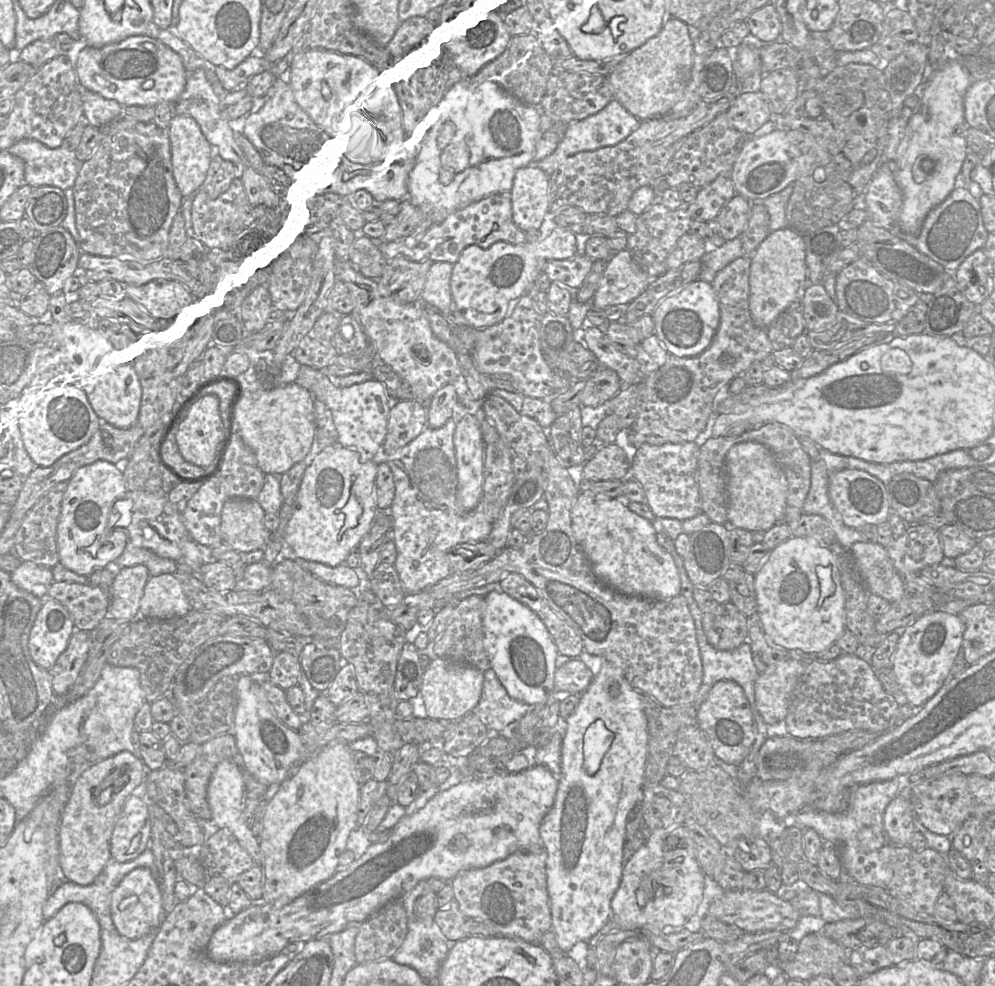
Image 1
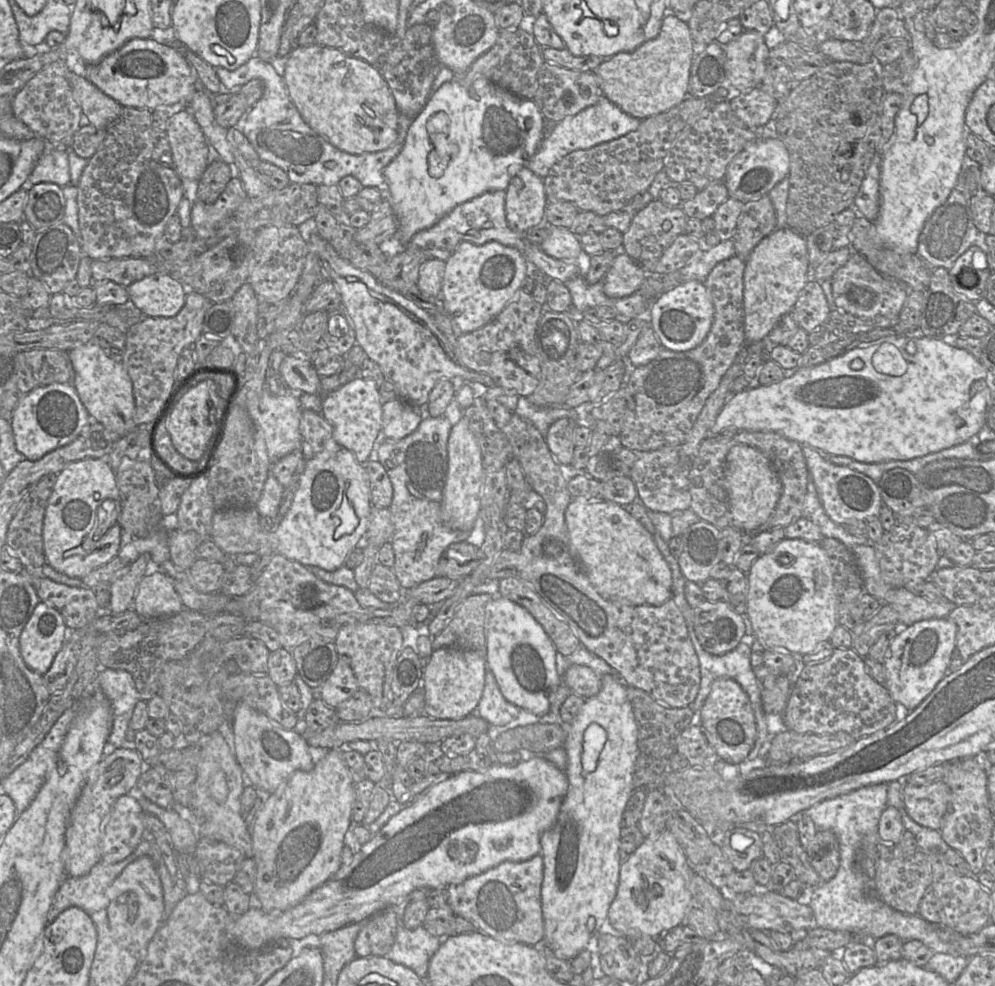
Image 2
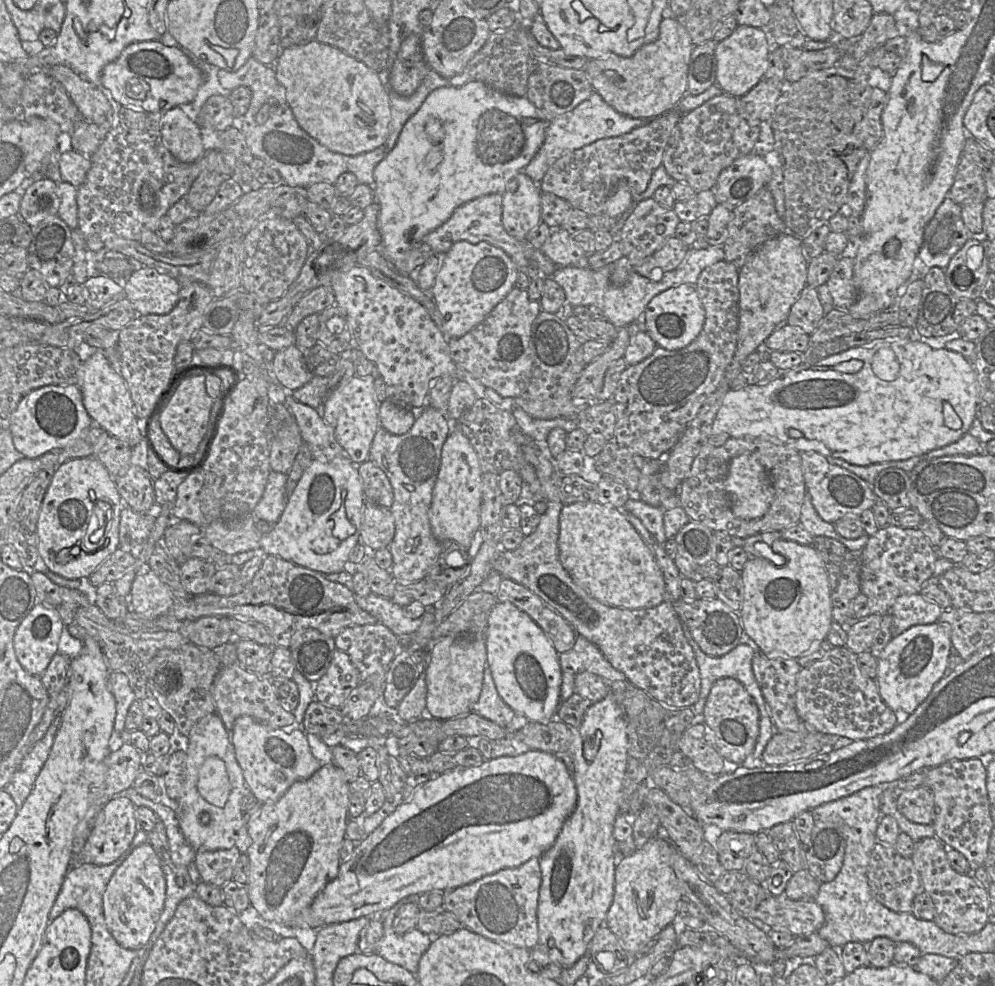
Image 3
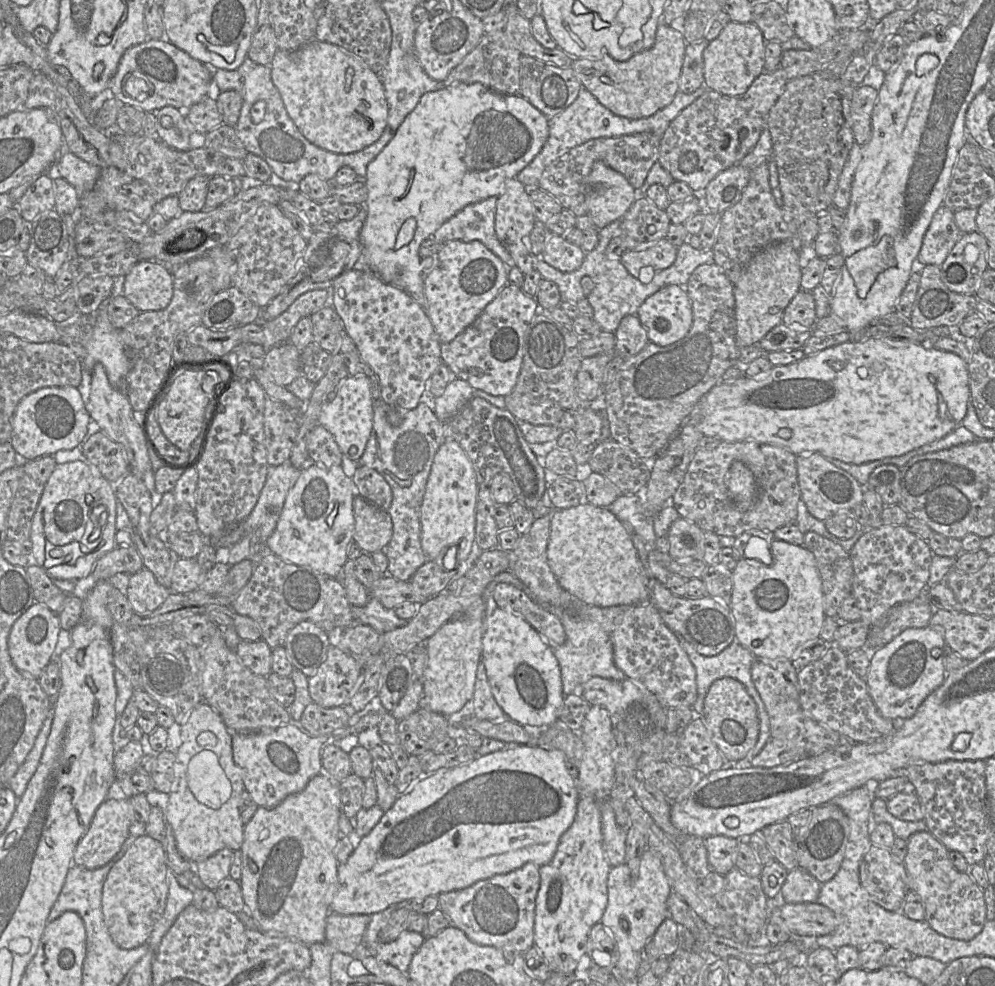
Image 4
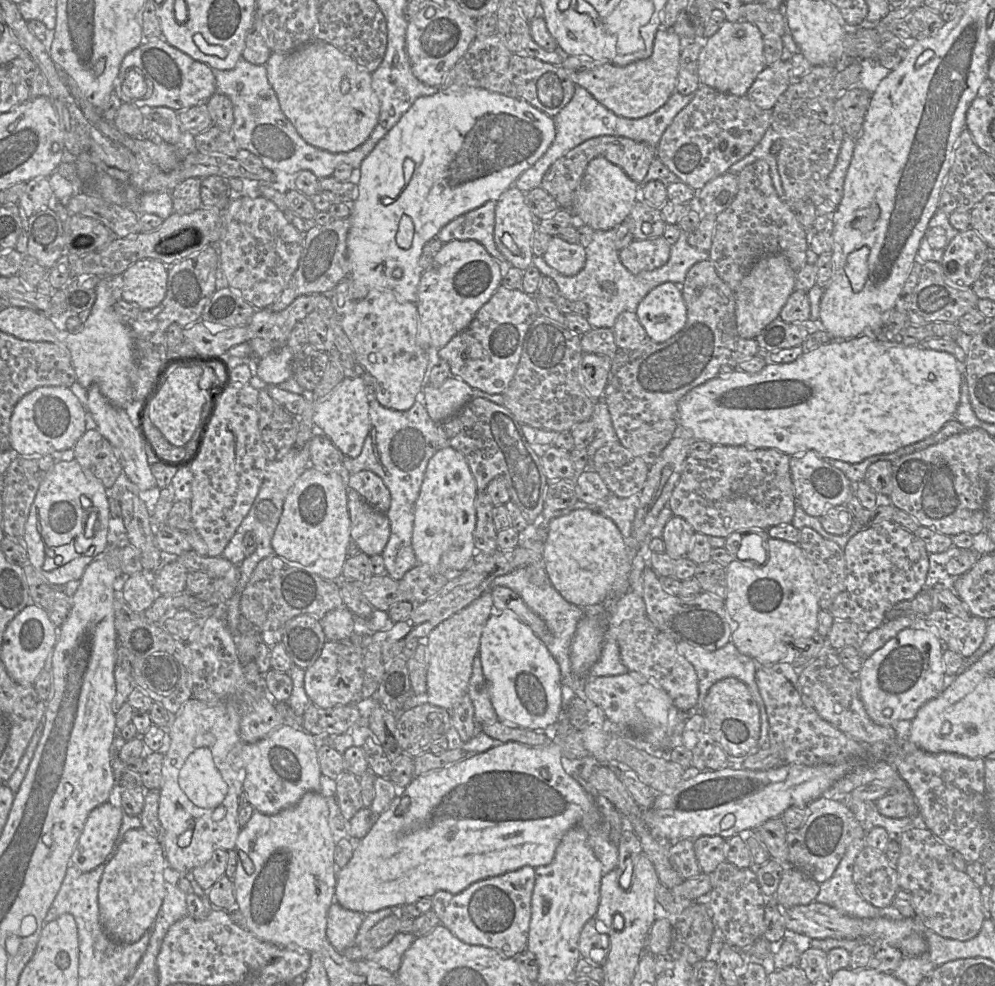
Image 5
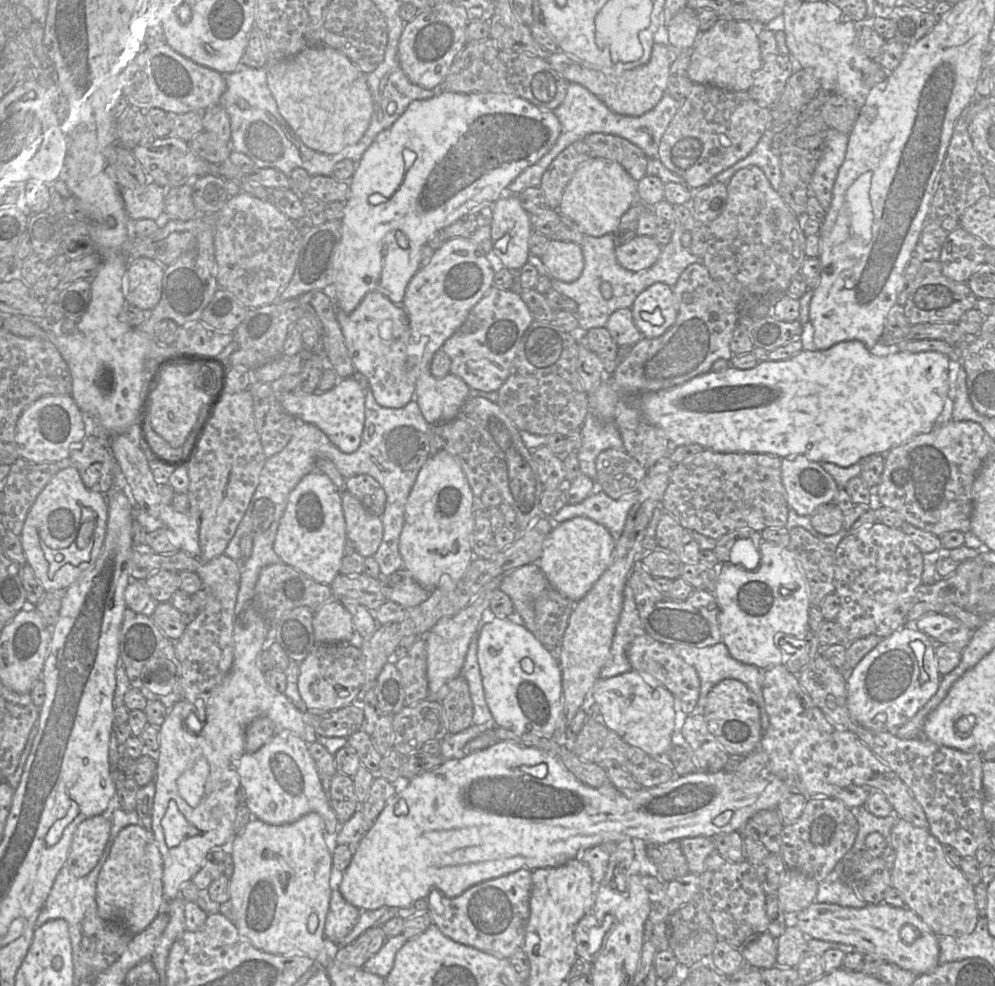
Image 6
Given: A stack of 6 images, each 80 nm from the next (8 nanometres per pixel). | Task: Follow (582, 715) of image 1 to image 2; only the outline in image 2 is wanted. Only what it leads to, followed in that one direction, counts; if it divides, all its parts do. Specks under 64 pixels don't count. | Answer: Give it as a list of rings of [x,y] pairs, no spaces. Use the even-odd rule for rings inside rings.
[[[615,675],[601,676],[601,689],[598,694],[585,699],[578,714],[568,724],[564,749],[567,754],[565,774],[569,788],[561,804],[556,824],[540,838],[544,863],[541,889],[543,941],[557,958],[564,960],[571,961],[586,949],[593,936],[604,932],[617,933],[607,924],[608,910],[618,888],[623,812],[634,790],[633,772],[638,756],[638,729],[626,689],[627,686]],[[589,917],[596,920],[591,931],[586,925]]]

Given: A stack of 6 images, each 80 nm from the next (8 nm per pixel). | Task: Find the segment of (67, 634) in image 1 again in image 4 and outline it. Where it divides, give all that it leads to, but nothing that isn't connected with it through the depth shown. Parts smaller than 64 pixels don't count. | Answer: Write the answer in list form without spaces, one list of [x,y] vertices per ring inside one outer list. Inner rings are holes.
[[[35,602],[14,622],[8,637],[8,651],[16,668],[27,676],[39,679],[52,661],[60,630],[58,615],[45,604]]]

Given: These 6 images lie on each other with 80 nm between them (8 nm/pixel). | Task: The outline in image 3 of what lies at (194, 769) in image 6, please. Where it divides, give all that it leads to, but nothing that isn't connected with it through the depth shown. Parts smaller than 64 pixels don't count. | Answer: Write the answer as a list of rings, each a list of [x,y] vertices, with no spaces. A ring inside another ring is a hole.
[[[217,756],[208,757],[198,771],[198,792],[210,804],[222,808],[231,787],[223,762]]]

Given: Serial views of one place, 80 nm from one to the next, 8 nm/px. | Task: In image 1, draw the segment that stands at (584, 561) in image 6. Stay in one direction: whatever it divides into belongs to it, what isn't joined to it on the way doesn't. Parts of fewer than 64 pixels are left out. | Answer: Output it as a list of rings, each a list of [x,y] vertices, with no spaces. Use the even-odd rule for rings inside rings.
[[[579,492],[571,509],[574,537],[587,556],[595,576],[610,588],[629,596],[670,600],[681,594],[678,569],[670,553],[657,542],[653,524],[630,511],[619,500]]]

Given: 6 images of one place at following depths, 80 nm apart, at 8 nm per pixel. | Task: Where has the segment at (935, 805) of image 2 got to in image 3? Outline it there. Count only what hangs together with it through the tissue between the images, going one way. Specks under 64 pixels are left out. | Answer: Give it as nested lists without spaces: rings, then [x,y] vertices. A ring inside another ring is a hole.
[[[927,786],[899,792],[896,806],[898,811],[909,821],[932,825],[934,819],[934,795]]]

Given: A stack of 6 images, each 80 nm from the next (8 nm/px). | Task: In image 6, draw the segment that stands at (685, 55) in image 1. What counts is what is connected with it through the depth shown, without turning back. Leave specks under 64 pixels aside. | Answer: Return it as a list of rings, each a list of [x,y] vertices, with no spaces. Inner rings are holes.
[[[661,33],[656,34],[656,43],[654,43],[649,62],[620,74],[607,74],[593,69],[578,58],[568,56],[559,50],[550,52],[546,60],[569,83],[577,83],[587,88],[611,111],[621,115],[641,116],[654,108],[666,93],[670,66],[678,53],[663,42],[665,42],[665,37],[662,38]]]

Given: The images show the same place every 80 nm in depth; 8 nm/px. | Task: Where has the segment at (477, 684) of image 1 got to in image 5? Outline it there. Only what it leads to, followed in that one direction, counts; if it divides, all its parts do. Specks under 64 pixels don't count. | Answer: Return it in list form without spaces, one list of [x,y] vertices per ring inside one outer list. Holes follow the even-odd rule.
[[[486,590],[468,606],[438,624],[425,639],[429,652],[426,699],[431,705],[451,710],[468,694],[473,660],[479,654],[485,624],[494,612],[491,590]]]

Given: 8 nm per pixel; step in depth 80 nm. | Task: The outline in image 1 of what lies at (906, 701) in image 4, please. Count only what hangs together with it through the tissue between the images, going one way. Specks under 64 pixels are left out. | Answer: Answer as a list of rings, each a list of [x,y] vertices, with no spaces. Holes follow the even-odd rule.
[[[934,611],[924,614],[901,631],[891,669],[908,704],[913,707],[923,706],[946,682],[956,656],[962,651],[965,628],[959,615]]]

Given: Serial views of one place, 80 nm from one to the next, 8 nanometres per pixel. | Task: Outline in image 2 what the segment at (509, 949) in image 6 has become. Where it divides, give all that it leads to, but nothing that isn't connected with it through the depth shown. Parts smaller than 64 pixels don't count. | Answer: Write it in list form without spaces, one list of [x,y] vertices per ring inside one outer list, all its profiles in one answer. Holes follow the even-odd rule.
[[[541,853],[523,862],[504,861],[459,884],[449,885],[447,905],[456,916],[470,921],[476,931],[507,944],[538,946],[544,943],[543,868]]]

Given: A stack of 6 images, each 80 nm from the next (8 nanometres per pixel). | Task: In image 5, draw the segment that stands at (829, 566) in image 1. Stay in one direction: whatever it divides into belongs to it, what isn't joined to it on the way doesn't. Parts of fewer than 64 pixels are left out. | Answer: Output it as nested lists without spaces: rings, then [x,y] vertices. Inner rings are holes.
[[[769,538],[766,543],[768,559],[764,564],[734,559],[725,568],[727,594],[724,604],[729,615],[731,642],[740,653],[753,658],[758,666],[792,659],[796,654],[794,642],[808,640],[817,633],[820,611],[818,588],[803,550],[798,544],[780,539]]]

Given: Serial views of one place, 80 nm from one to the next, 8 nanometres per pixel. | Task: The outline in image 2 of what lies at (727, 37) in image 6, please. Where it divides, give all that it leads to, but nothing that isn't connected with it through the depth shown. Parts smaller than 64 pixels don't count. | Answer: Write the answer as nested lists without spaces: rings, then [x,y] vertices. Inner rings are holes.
[[[744,30],[722,46],[726,54],[725,75],[735,92],[743,93],[760,86],[770,58],[764,35],[755,30]]]

